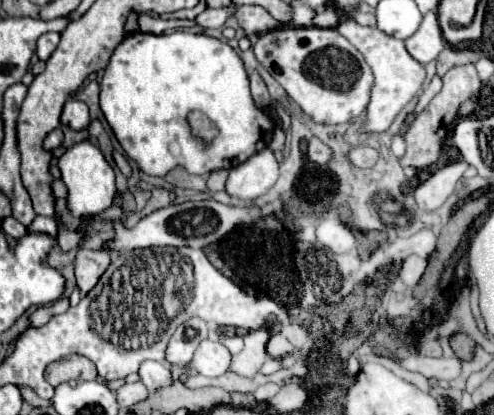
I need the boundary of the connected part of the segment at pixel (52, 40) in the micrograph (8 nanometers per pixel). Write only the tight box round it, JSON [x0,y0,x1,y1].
[37,33,59,59]

